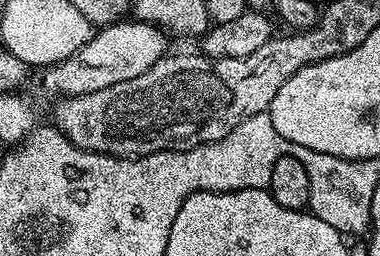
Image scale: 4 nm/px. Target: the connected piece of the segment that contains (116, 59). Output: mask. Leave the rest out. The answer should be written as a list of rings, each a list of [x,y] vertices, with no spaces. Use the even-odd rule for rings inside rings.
[[[127,21],[112,22],[96,29],[76,54],[71,54],[64,62],[55,63],[46,71],[48,84],[56,86],[63,96],[97,92],[101,88],[109,88],[109,84],[121,84],[125,80],[133,80],[133,76],[141,76],[141,72],[165,57],[168,53],[167,38],[163,34],[166,33],[154,21]]]

